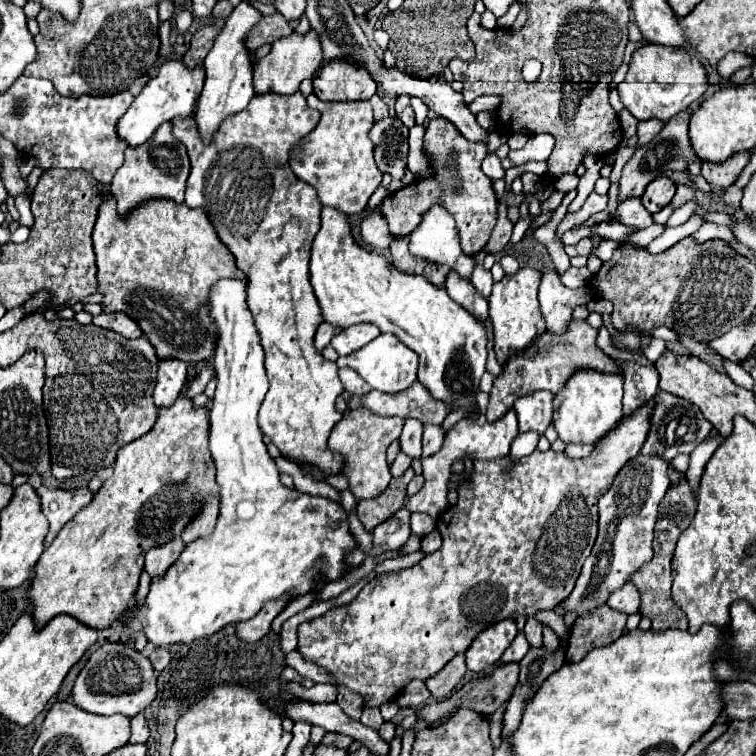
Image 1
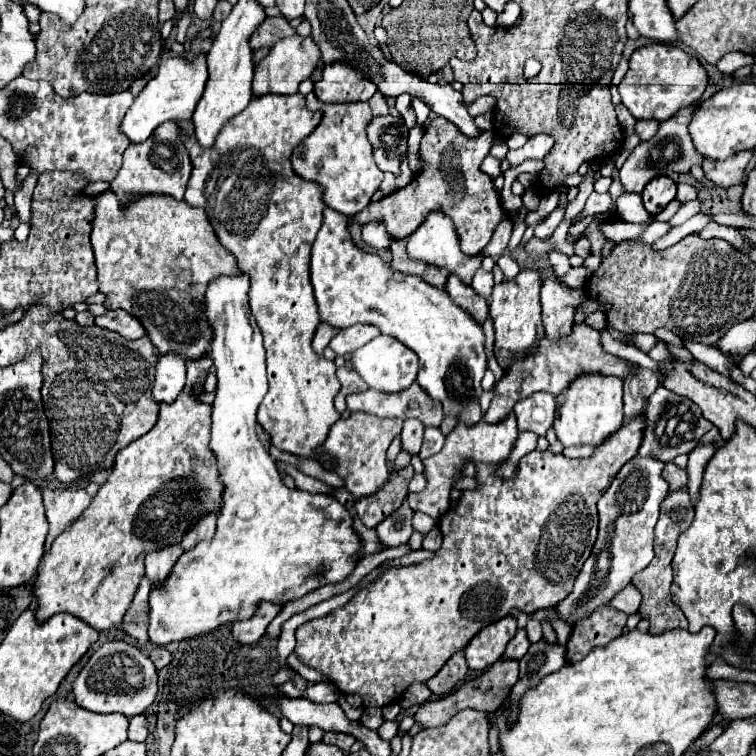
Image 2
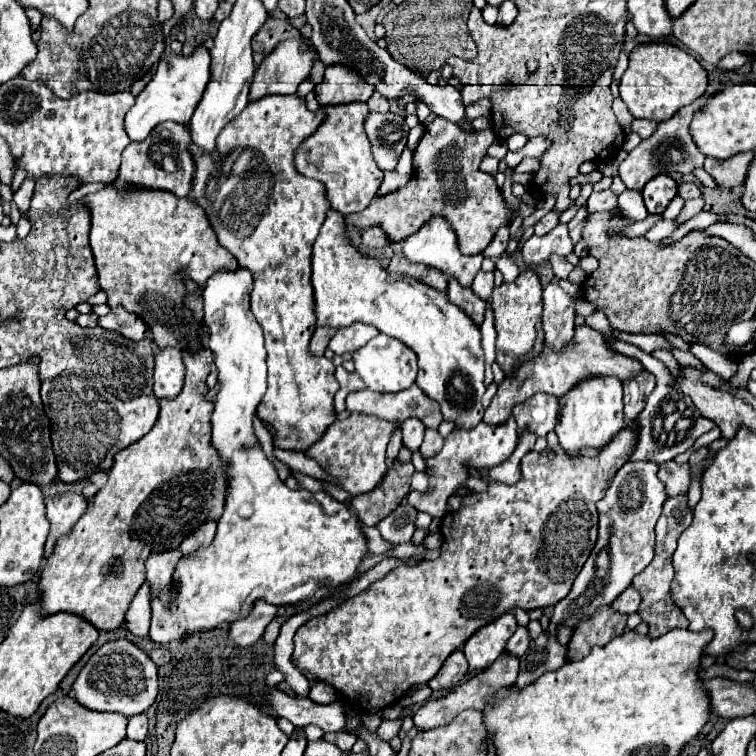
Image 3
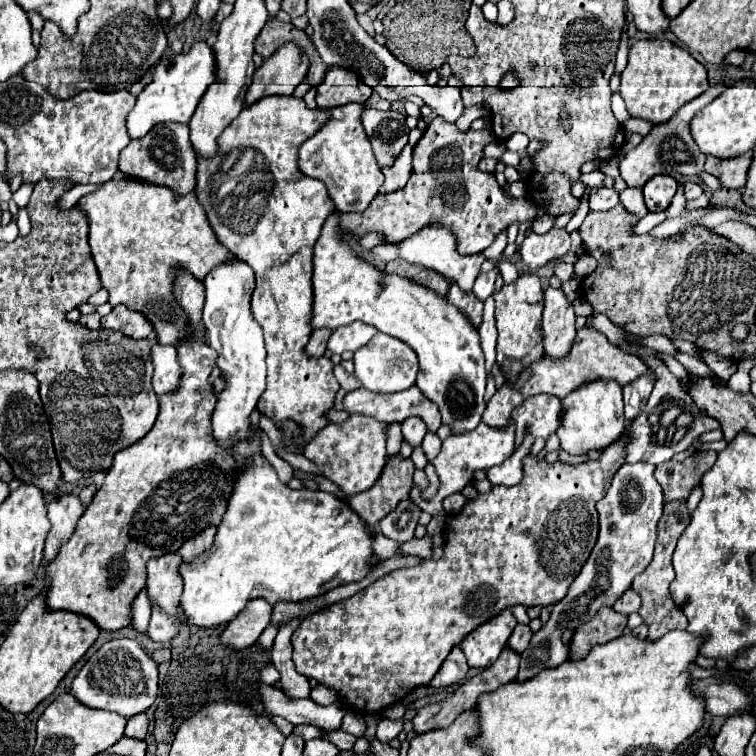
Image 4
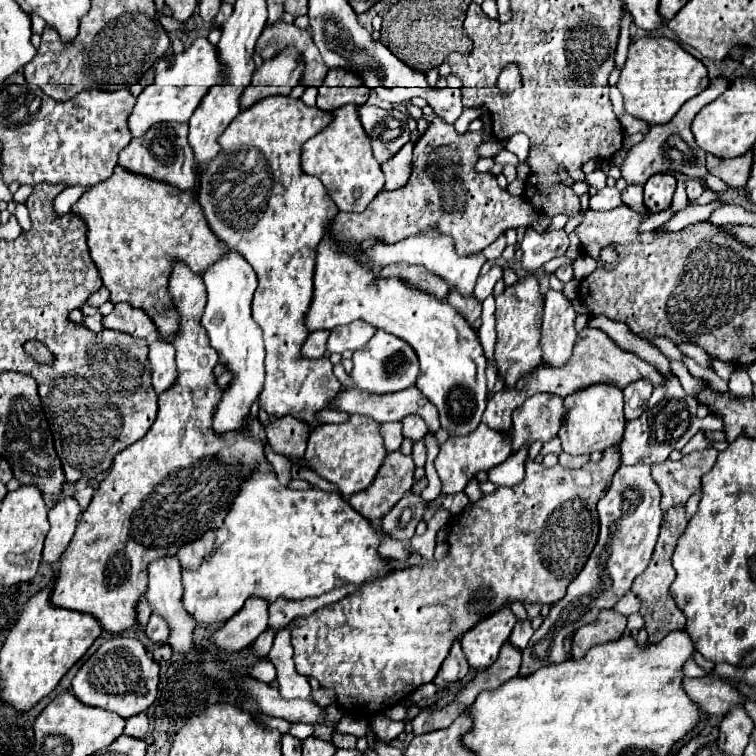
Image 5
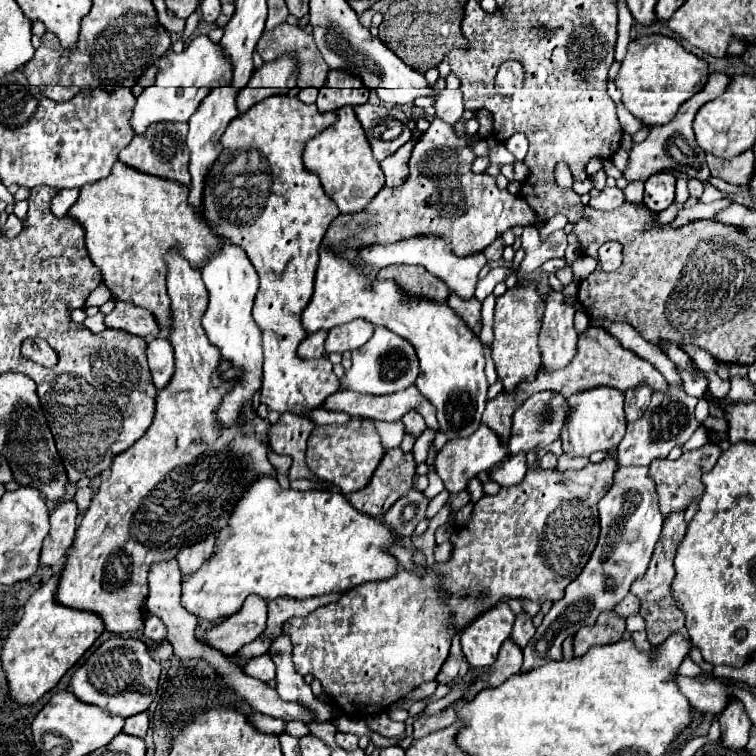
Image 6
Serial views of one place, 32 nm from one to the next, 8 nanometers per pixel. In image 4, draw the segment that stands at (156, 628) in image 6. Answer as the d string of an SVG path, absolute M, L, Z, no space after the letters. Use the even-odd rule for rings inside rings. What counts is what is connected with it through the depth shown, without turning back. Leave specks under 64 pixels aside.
M152 604L152 620L148 628L148 636L154 642L170 642L178 634L178 622L162 612L156 604Z

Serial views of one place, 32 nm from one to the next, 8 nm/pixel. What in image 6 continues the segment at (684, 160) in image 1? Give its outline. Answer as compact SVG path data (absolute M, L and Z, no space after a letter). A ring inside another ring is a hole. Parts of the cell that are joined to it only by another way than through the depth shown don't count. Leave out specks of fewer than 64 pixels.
M724 72L710 74L710 76L708 76L708 84L706 84L696 96L692 96L692 100L686 100L686 102L680 106L680 110L678 110L678 114L674 116L672 122L668 122L668 124L664 124L664 126L652 126L648 138L646 138L644 142L640 142L640 144L634 144L632 150L628 152L628 166L626 166L626 170L622 172L624 178L626 178L628 182L634 182L634 180L646 182L652 174L666 172L666 170L676 170L676 172L686 174L688 178L698 178L698 180L702 180L702 182L708 182L710 170L708 170L708 166L706 166L706 152L700 150L698 144L696 144L696 138L694 138L694 132L692 132L692 120L694 120L696 112L698 112L708 100L718 98L718 96L726 90L728 82L730 82L730 76L726 76ZM630 162L632 162L634 168L642 168L642 170L646 170L646 172L630 172Z

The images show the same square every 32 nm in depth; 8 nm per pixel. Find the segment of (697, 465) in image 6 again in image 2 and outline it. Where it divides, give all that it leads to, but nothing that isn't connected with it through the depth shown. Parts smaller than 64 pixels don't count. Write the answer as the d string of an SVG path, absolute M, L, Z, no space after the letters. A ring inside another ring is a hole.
M672 462L666 464L666 468L664 468L664 478L666 478L668 486L670 486L670 492L672 492L672 490L680 490L680 488L684 488L684 486L688 484L686 470L678 470Z

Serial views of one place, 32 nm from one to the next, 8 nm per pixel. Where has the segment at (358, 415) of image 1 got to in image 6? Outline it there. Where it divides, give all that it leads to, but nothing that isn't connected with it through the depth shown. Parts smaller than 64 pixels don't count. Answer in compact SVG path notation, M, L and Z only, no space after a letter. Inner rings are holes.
M354 416L348 424L342 426L316 426L308 438L306 464L320 480L336 484L342 494L348 496L370 482L384 452L386 450L380 442L374 420Z

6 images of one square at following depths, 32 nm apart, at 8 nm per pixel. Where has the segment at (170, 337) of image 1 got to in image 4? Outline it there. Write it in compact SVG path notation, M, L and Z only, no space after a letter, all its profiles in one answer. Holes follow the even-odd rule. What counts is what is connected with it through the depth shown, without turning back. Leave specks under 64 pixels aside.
M120 172L112 182L102 184L96 192L80 198L78 208L82 208L90 222L90 248L100 274L102 286L108 290L108 302L112 306L124 304L146 316L156 332L158 344L178 346L188 336L188 316L174 296L176 270L188 270L196 280L204 280L212 268L232 260L232 254L218 242L214 230L210 228L204 208L192 194L176 196L170 188L152 188L152 184L120 184Z

